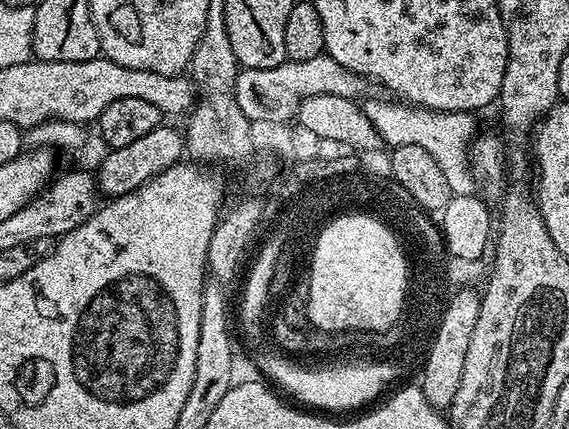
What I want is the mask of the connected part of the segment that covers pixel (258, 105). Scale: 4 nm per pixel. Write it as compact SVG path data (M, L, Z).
M325 54L306 62L287 59L273 68L241 68L236 76L236 101L247 120L261 120L264 126L283 125L299 113L300 103L306 98L334 94L338 98L360 102L369 95L368 88L370 81L367 78L346 70L346 66Z

